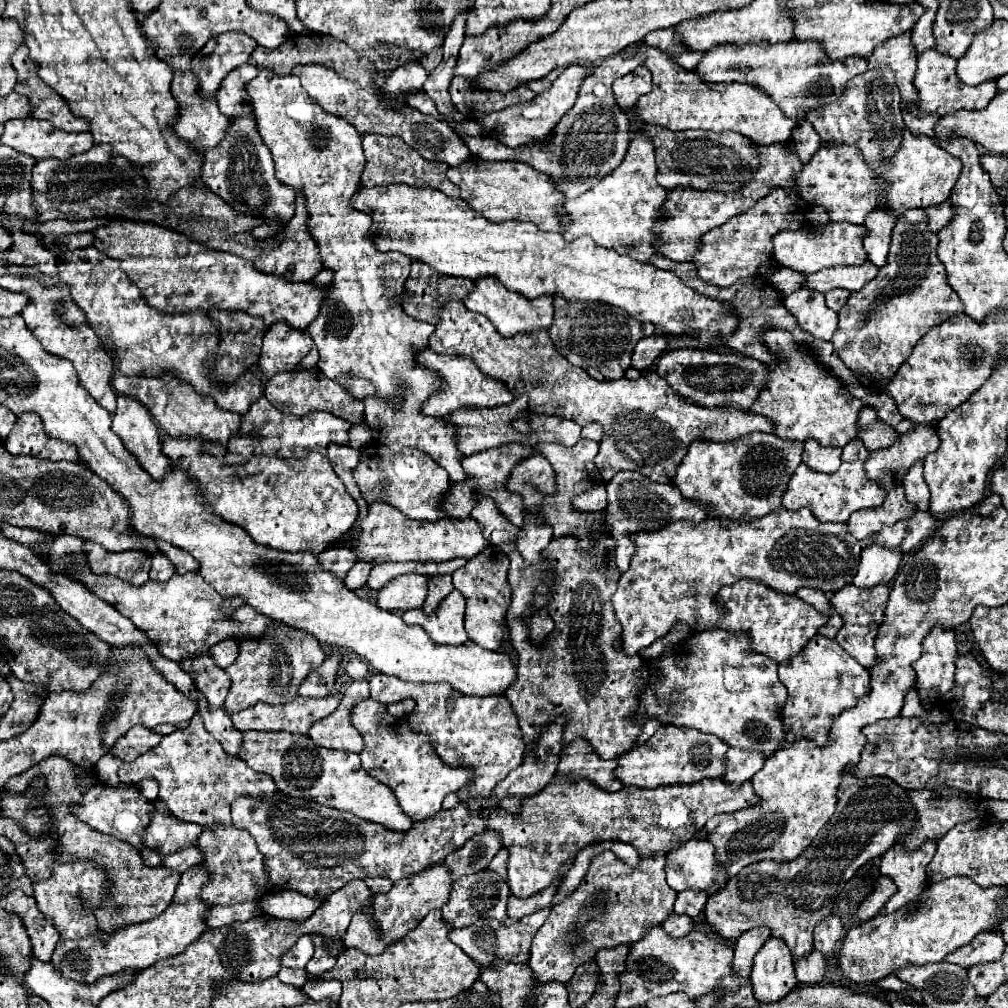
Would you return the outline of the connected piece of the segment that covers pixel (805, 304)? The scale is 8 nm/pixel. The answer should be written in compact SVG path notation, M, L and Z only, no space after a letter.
M803 287L787 297L785 309L797 319L797 325L803 331L811 333L815 339L831 341L837 329L837 313L825 305L823 293L813 293Z

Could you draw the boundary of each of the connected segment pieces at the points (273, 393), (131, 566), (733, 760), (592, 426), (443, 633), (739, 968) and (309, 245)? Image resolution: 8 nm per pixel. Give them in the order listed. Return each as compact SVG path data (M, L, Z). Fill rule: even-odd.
M317 369L309 371L309 373L295 373L295 371L289 371L289 373L281 373L273 379L267 381L267 387L265 387L265 397L283 413L291 413L291 415L307 415L307 413L313 413L313 411L329 411L333 413L335 417L341 417L353 425L357 423L363 423L365 421L365 407L361 401L349 397L349 393L345 393L339 385L323 385L321 383L327 381L331 383L329 379L321 377L321 373Z
M95 543L95 551L85 551L89 565L95 565L97 575L115 575L131 585L143 585L149 581L151 555L145 551L125 551L125 553L105 553L101 545Z
M727 749L725 763L721 779L731 787L739 787L763 767L765 757L757 749Z
M589 423L589 425L585 425L583 431L581 431L581 437L583 437L583 439L601 441L601 435L603 435L603 429L601 429L601 425L597 425L597 423Z
M455 589L439 603L439 607L431 615L425 615L423 609L411 609L403 613L403 619L409 625L421 625L435 643L463 645L467 641L467 633L463 627L463 613L465 613L465 597Z
M753 927L749 931L745 931L735 941L735 947L733 947L733 951L735 951L733 975L725 977L725 981L721 981L727 989L737 989L737 985L743 985L745 981L749 981L751 967L753 967L753 957L763 947L763 943L769 935L771 935L771 931L767 927Z
M297 197L297 211L295 211L295 217L285 227L285 237L281 237L281 245L277 245L273 253L263 253L253 265L261 273L285 277L291 283L311 281L321 271L321 263L317 261L317 245L313 245L313 239L305 229L305 201L301 201L301 197Z

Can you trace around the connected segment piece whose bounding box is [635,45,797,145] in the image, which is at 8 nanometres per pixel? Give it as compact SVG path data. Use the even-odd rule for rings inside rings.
M637 45L637 55L645 55L645 65L653 75L653 91L641 97L635 103L635 111L643 123L661 125L671 131L687 131L687 129L703 129L703 131L737 131L759 145L785 143L791 139L791 131L795 129L795 121L785 117L765 93L753 89L753 85L745 83L703 83L697 73L685 71L659 49L649 45Z

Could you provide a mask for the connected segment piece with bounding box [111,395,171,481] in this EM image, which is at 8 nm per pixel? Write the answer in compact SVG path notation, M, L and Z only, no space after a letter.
M119 395L117 397L117 411L113 415L113 425L111 429L123 439L123 445L127 447L129 453L135 455L135 459L139 461L139 465L155 479L155 481L161 481L165 477L165 473L169 471L171 467L171 461L161 453L161 439L159 439L159 429L157 425L153 423L149 411L135 399L131 397L125 397L125 395Z

